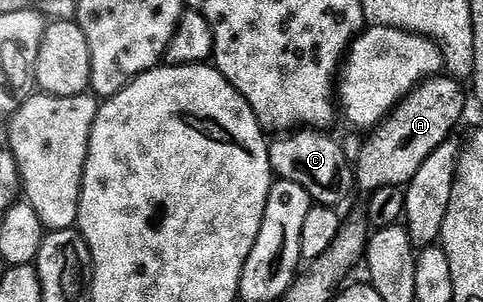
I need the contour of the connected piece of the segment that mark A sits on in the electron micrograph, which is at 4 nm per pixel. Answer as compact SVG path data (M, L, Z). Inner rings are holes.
M439 74L418 85L394 108L394 111L369 133L366 145L358 152L356 184L369 194L384 186L402 188L410 183L416 170L424 166L428 154L445 140L451 139L454 127L466 112L462 88L446 74Z

